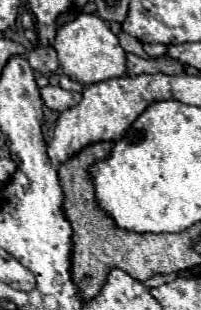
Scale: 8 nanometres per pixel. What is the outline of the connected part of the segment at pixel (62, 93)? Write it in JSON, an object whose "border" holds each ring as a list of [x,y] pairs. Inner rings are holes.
{"border":[[[45,86],[41,88],[41,98],[47,104],[47,108],[57,110],[57,112],[65,112],[71,106],[77,106],[81,100],[79,92],[67,92],[63,88],[55,88],[55,86]]]}

